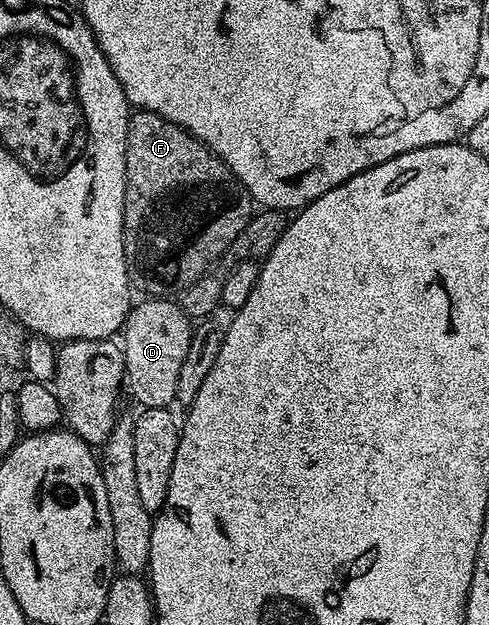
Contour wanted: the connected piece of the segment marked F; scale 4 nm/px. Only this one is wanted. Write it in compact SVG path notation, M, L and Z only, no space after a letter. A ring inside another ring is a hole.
M136 110L127 120L127 152L125 153L125 165L127 166L127 184L125 185L125 201L123 202L123 244L125 245L125 261L127 262L127 278L130 286L136 292L144 291L142 294L147 297L171 297L176 293L182 293L193 281L207 274L216 266L220 258L226 256L227 250L233 245L233 241L247 227L248 221L253 218L253 200L250 191L243 186L239 180L219 159L218 154L211 148L193 137L183 127L179 127L173 121L161 117L152 111Z

